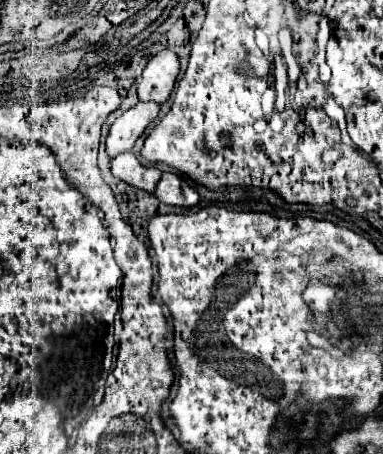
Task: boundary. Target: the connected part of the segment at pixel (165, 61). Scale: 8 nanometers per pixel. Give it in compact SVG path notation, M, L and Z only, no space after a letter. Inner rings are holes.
M162 49L158 51L146 65L142 79L138 83L140 101L156 101L164 103L170 97L170 91L176 83L180 71L180 63L176 53Z

